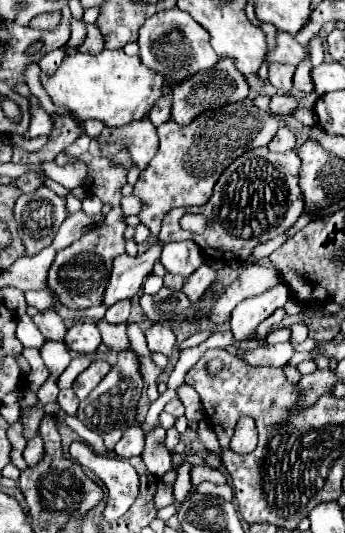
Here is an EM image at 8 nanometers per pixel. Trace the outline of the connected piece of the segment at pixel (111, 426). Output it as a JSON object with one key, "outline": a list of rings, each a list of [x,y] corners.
{"outline":[[[120,352],[114,368],[88,394],[88,398],[80,402],[78,418],[86,424],[86,428],[90,428],[92,432],[98,432],[104,438],[104,444],[108,450],[114,450],[116,442],[136,422],[136,410],[138,410],[138,400],[140,400],[142,388],[144,388],[144,380],[140,376],[140,364],[138,364],[136,354],[134,352]]]}

